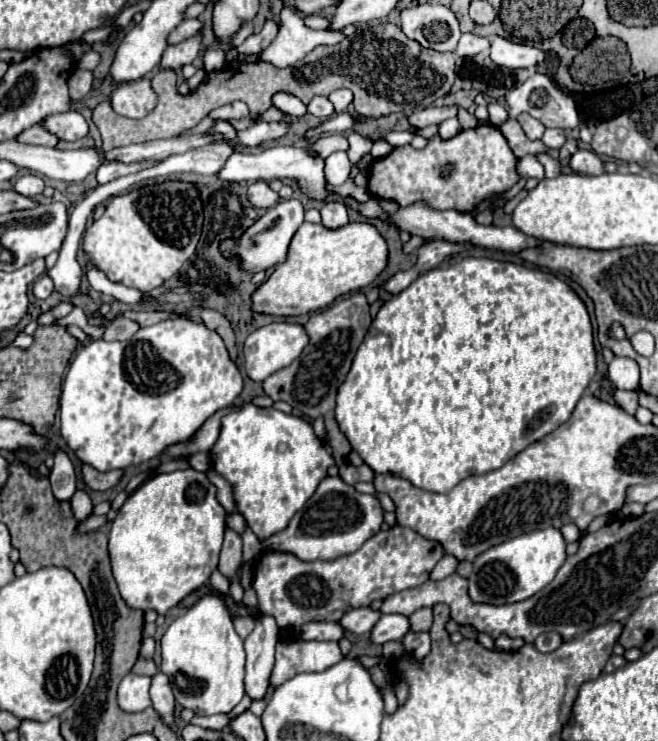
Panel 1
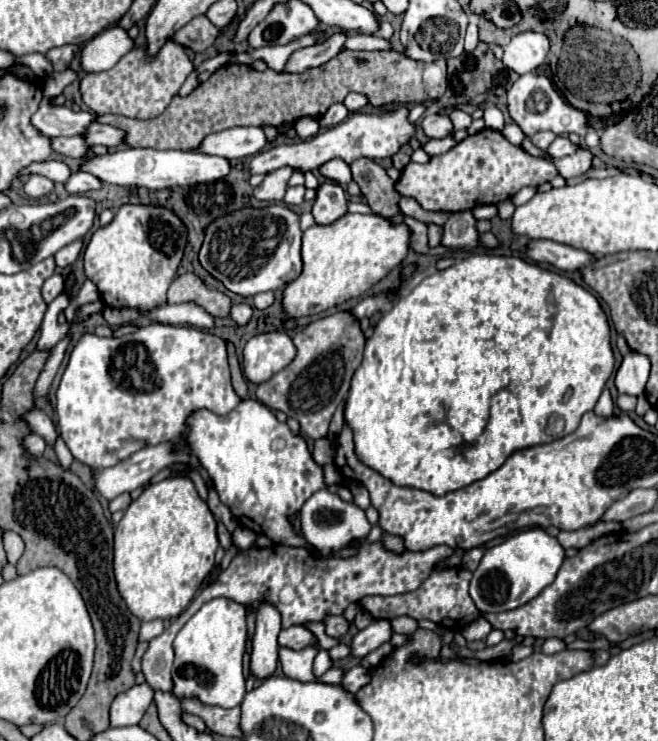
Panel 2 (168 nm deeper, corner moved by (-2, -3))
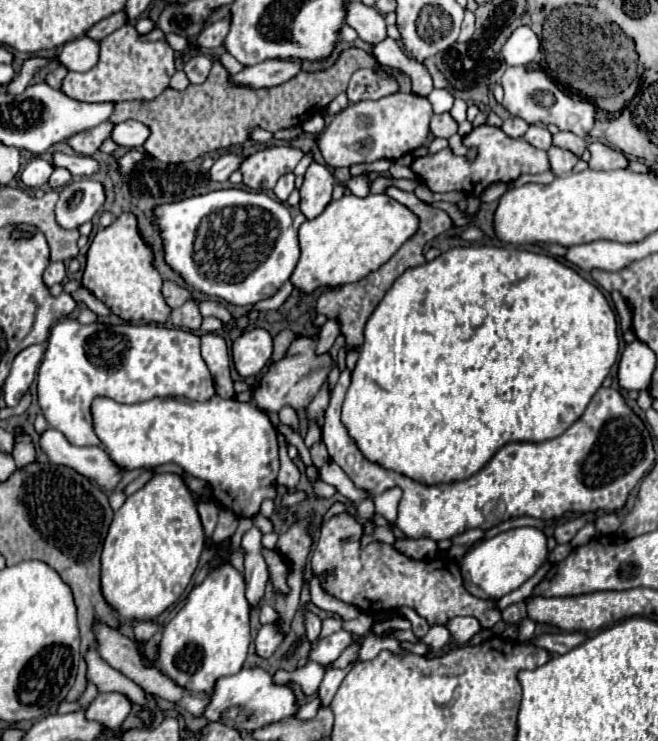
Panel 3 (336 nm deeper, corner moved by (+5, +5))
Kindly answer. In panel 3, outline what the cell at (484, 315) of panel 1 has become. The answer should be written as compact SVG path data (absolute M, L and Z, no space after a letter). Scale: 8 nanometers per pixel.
M476 243L468 247L457 246L430 263L406 269L370 315L364 329L360 359L352 371L352 383L342 407L342 423L360 453L384 469L402 473L424 485L462 481L478 473L492 459L492 455L510 441L538 443L562 435L584 413L592 395L600 389L604 377L610 373L610 367L616 363L616 357L616 315L600 289L582 279L574 269L543 253Z

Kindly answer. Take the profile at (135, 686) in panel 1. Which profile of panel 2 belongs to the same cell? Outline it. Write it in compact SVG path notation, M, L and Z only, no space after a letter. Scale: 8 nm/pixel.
M135 685L125 693L119 693L109 707L109 725L137 725L153 701L153 689L149 685Z

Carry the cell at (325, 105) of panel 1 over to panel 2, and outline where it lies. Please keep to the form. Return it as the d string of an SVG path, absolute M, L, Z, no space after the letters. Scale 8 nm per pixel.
M335 103L335 105L331 105L331 107L327 109L327 113L319 119L319 125L321 125L323 129L329 129L329 127L335 127L335 125L339 125L341 121L345 121L345 117L349 117L347 107L345 107L343 103Z

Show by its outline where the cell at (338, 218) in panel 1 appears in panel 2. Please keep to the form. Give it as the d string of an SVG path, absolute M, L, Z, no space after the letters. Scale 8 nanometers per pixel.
M325 181L317 187L317 197L311 209L317 225L329 225L347 213L345 189L339 183Z

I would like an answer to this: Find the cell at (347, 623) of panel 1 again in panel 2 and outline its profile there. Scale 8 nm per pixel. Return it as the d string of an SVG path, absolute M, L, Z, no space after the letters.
M325 617L323 625L325 625L325 633L329 637L341 637L341 635L347 633L345 617Z

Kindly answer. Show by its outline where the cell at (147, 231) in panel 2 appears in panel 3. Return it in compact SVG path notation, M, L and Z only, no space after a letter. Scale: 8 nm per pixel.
M124 211L108 227L96 231L86 253L82 285L124 321L168 323L170 319L172 309L164 303L164 297L160 293L162 277L154 267L152 245L146 243L140 235L138 219L130 211Z

